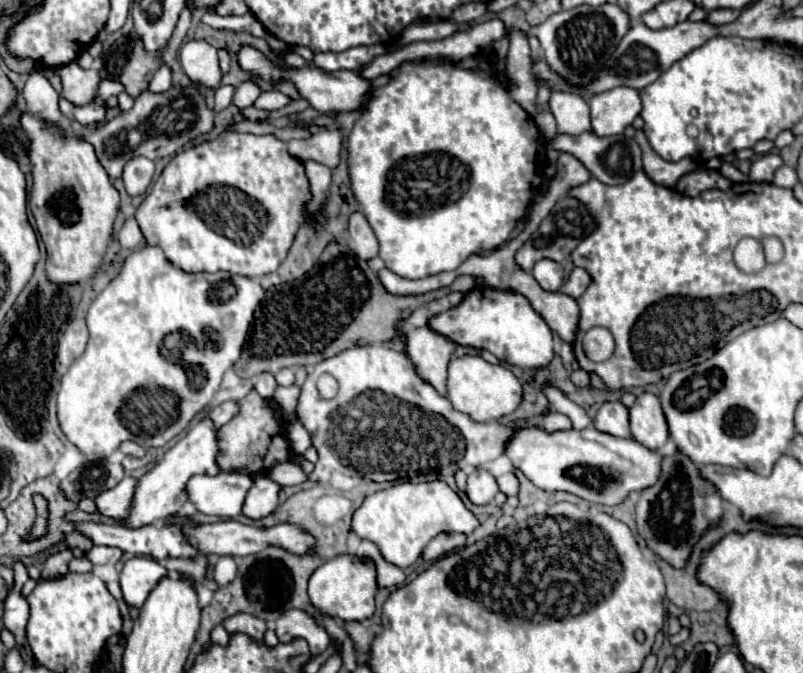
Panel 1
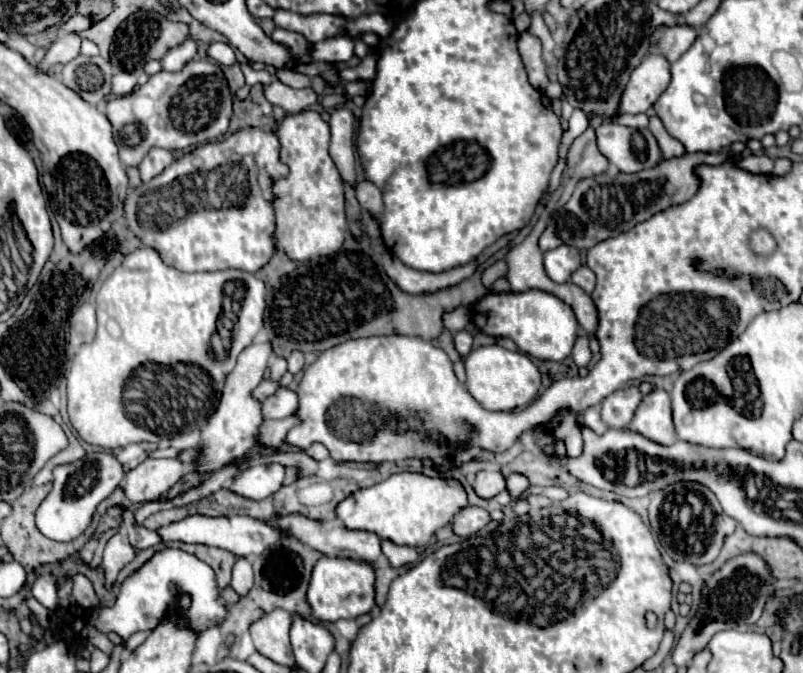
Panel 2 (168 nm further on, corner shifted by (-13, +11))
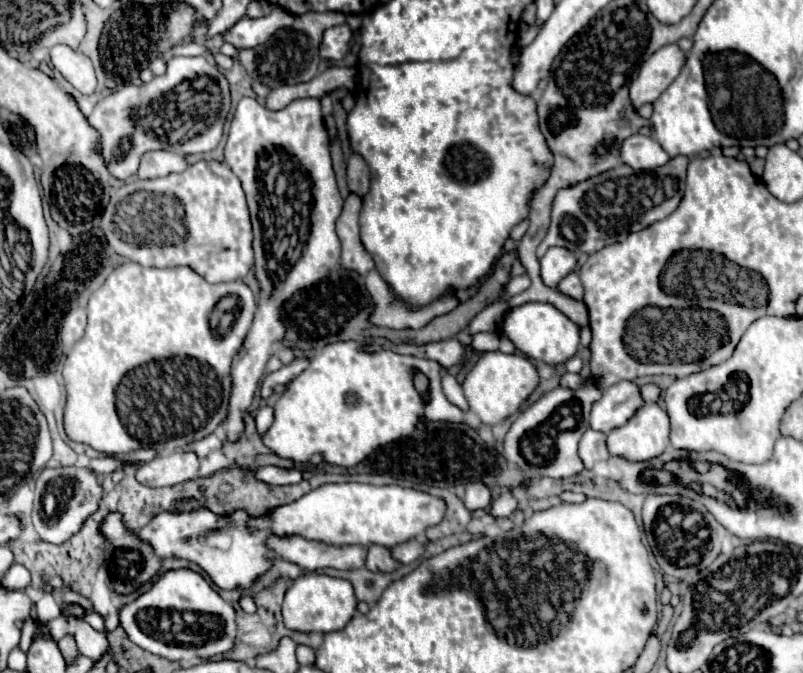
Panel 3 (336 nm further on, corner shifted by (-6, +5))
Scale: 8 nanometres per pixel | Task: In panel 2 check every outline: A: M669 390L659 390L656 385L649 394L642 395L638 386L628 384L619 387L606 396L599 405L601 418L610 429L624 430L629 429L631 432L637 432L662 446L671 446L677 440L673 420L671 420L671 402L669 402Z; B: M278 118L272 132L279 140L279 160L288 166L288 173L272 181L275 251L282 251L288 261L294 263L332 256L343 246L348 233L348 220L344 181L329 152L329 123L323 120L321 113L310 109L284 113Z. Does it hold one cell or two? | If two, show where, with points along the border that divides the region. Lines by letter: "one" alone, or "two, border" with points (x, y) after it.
A: two, border (642, 395), (630, 419), (628, 428)
B: one

